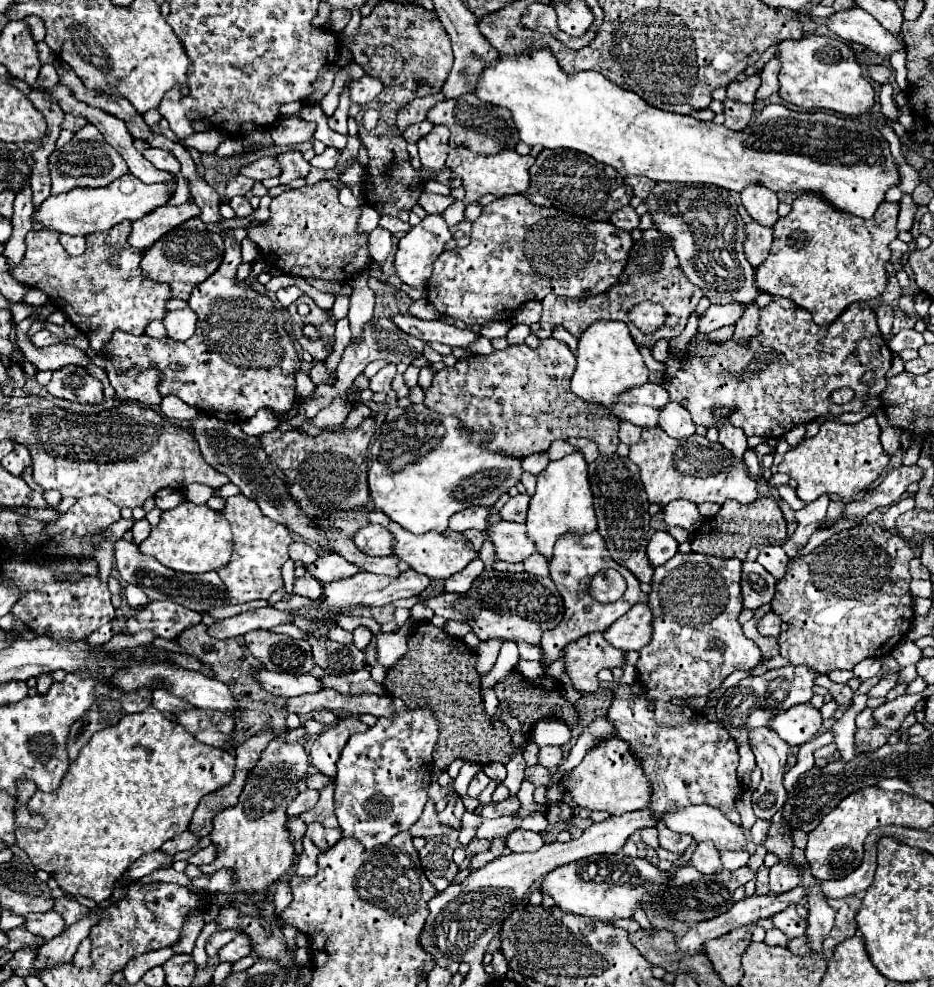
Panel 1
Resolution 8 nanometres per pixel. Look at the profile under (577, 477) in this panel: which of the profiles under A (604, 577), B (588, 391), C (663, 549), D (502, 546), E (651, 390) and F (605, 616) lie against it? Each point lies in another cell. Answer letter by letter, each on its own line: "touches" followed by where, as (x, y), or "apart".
A: apart
B: apart
C: apart
D: touches (530, 537)
E: apart
F: touches (567, 532)

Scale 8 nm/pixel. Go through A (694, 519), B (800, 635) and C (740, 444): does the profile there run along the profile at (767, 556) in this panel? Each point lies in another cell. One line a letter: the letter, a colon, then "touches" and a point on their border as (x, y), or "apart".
A: apart
B: touches (785, 570)
C: apart

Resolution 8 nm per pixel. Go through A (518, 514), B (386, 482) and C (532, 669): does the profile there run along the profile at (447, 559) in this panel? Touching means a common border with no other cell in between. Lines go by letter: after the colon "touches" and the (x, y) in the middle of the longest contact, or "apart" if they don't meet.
A: apart
B: touches (406, 528)
C: apart

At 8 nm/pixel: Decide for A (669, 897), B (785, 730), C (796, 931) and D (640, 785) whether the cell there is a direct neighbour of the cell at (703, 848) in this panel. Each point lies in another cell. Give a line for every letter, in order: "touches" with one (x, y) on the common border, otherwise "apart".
A: touches (704, 872)
B: apart
C: apart
D: apart

